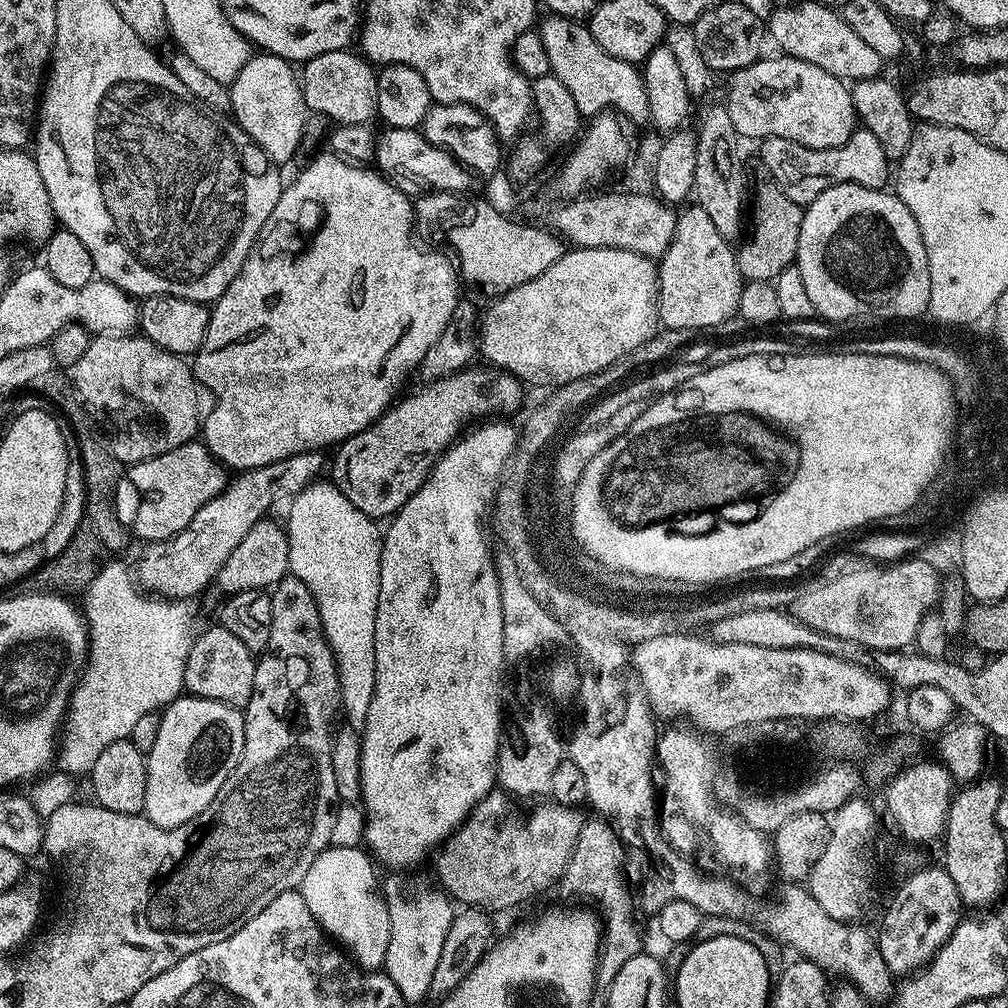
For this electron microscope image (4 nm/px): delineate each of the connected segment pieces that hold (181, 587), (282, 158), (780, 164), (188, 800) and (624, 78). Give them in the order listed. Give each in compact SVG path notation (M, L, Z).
M303 452L290 458L282 458L282 462L274 462L270 466L250 468L239 473L236 481L229 483L224 491L218 493L198 514L194 514L194 522L186 526L169 540L158 540L147 545L144 557L140 560L141 579L150 584L155 593L170 598L196 598L200 591L220 576L222 566L238 542L246 538L250 526L254 522L265 519L269 515L268 507L276 500L276 495L291 498L307 488L317 479L320 471L325 471L325 453Z
M253 55L242 66L238 78L230 85L232 93L231 119L246 130L248 137L277 166L284 166L291 156L298 153L298 142L302 138L302 126L308 121L310 109L304 101L301 81L291 63L280 56Z
M860 126L852 133L842 146L834 146L830 150L814 150L810 146L802 146L798 142L790 142L790 138L767 136L759 141L760 160L764 163L763 171L777 180L786 190L786 198L794 198L802 206L810 205L818 194L830 190L839 184L857 184L867 188L883 189L890 180L890 161L882 150L882 142L874 138L869 128Z
M181 694L163 709L158 738L146 753L148 777L143 815L160 828L177 828L193 820L222 790L244 749L244 712L217 700Z
M555 14L549 15L547 18L549 20L541 19L539 21L538 31L542 42L546 45L546 54L550 57L551 75L556 76L558 82L562 82L562 86L566 86L566 90L570 90L570 94L574 94L574 103L578 105L581 117L593 118L611 110L621 117L629 116L632 120L647 121L650 115L641 69L622 58L614 58L614 54L606 54L606 50L602 50L602 46L598 46L598 42L594 42L594 34L588 28L587 23L576 18Z

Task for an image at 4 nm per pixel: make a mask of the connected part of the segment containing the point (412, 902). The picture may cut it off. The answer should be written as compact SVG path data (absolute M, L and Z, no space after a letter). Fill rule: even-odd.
M398 878L384 880L382 884L387 914L390 915L390 944L387 947L385 973L409 1005L426 1000L442 946L455 917L451 899L439 889L420 890L411 896ZM453 908L453 910L452 910Z

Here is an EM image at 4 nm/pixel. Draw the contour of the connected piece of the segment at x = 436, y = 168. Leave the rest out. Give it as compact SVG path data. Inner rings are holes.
M385 127L376 137L375 167L385 177L404 180L409 176L420 184L425 184L425 189L434 192L463 192L467 193L470 173L463 164L460 164L448 152L434 146L424 136L423 131L415 128L390 128Z

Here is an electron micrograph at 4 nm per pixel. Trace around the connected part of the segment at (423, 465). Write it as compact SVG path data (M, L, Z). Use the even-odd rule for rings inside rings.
M468 366L453 376L427 383L421 387L421 392L416 392L405 400L397 399L370 427L354 434L335 449L336 461L333 464L331 461L330 464L331 483L335 484L338 490L342 490L342 494L346 494L346 498L350 498L350 502L354 502L358 510L362 510L362 514L373 518L395 516L400 507L424 485L425 478L432 473L437 460L461 435L465 427L463 424L470 416L478 416L494 408L519 406L521 381L510 373L501 372L491 366L474 367Z

